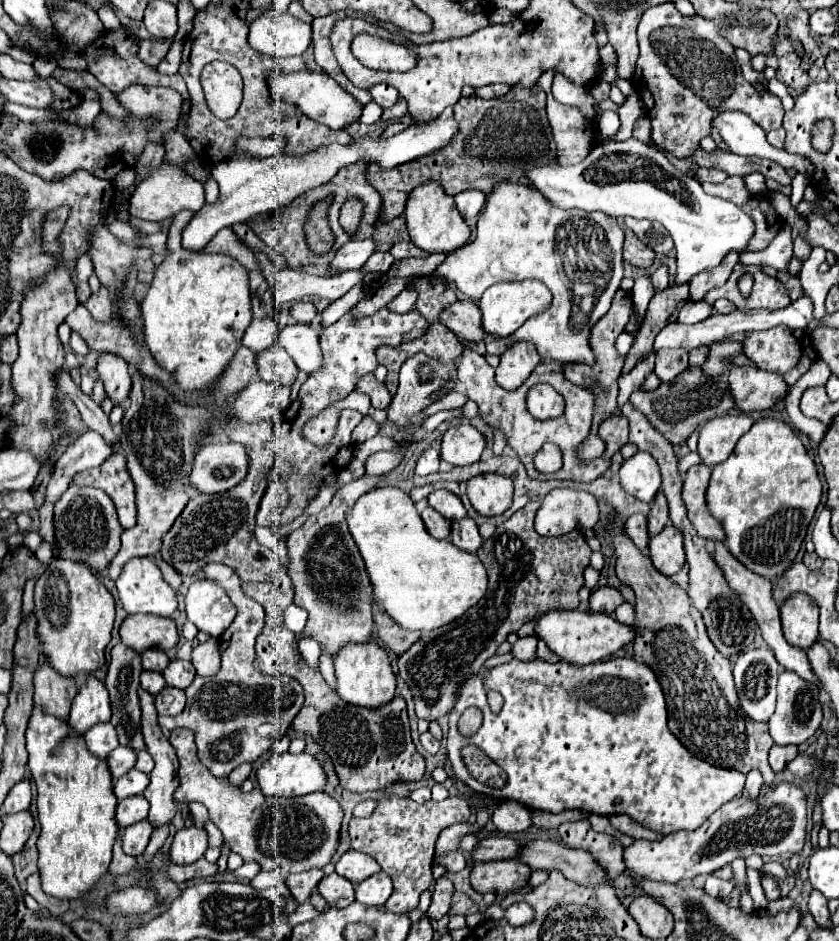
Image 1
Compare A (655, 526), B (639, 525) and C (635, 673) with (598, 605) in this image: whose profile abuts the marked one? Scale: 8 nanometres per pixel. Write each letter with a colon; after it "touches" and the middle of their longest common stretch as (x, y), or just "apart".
A: apart
B: apart
C: apart

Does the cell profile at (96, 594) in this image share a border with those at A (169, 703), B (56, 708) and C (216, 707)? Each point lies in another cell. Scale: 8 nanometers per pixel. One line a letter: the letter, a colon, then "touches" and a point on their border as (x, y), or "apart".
A: apart
B: touches (58, 673)
C: apart

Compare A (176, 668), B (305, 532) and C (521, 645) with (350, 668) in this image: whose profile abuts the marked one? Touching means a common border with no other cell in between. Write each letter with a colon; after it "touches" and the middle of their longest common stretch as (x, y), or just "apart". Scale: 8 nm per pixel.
A: apart
B: touches (348, 642)
C: apart

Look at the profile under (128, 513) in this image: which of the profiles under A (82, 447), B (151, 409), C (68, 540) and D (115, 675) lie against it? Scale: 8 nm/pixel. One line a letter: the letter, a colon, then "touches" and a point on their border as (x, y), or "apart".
A: touches (91, 467)
B: touches (133, 484)
C: touches (107, 496)
D: apart

